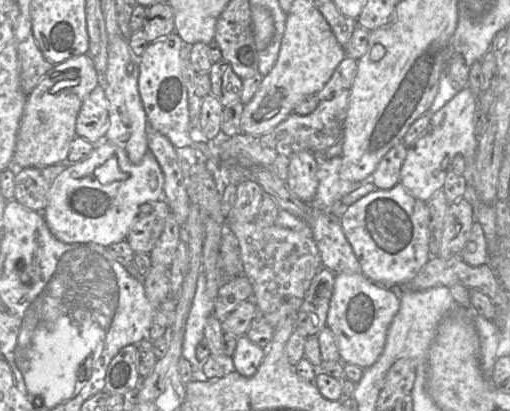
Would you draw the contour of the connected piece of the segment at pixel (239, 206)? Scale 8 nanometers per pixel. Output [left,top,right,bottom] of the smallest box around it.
[227,180,265,222]

